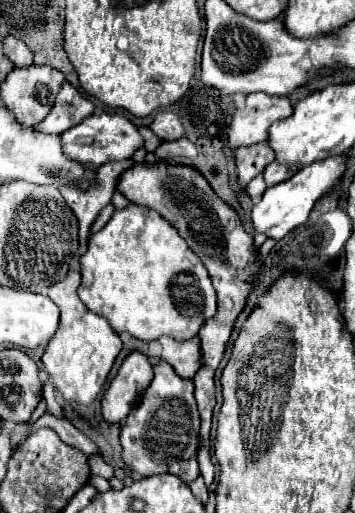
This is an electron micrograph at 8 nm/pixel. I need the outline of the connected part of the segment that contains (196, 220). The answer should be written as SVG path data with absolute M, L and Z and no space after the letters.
M135 165L133 169L125 171L117 183L117 191L125 195L131 203L149 207L159 211L177 231L179 235L189 243L189 247L195 251L195 255L201 259L205 269L209 271L209 277L213 281L213 287L217 291L217 315L207 319L205 325L199 331L199 341L201 341L201 355L203 355L203 367L195 375L195 399L197 399L197 409L201 415L201 443L199 443L199 467L201 475L205 479L205 485L209 487L213 483L215 467L211 463L209 455L209 429L211 429L211 417L213 417L213 407L215 407L215 369L219 367L233 325L237 321L237 315L243 311L247 305L247 297L257 283L261 267L257 265L257 251L253 249L253 235L245 231L243 223L239 221L237 213L225 205L209 187L205 177L195 171L193 167L185 165Z

